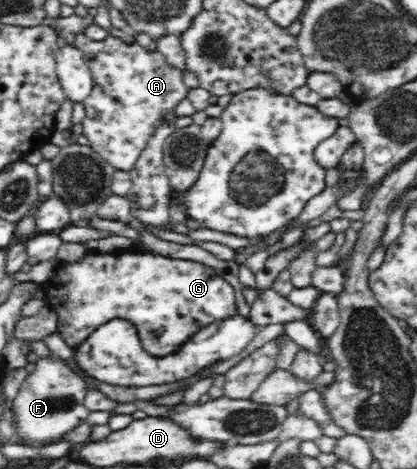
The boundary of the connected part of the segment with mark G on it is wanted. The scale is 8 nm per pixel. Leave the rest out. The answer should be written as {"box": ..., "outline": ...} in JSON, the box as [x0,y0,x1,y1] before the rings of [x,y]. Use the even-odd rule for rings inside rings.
{"box":[44,251,238,357],"outline":[[[88,251],[79,260],[59,264],[52,277],[44,283],[50,287],[50,295],[58,297],[60,305],[49,305],[57,316],[57,332],[66,345],[77,349],[94,331],[114,319],[128,320],[138,333],[138,338],[149,355],[166,357],[178,353],[192,337],[208,325],[238,315],[232,284],[228,283],[215,269],[197,261],[172,259],[157,253],[132,252],[100,253]]]}

